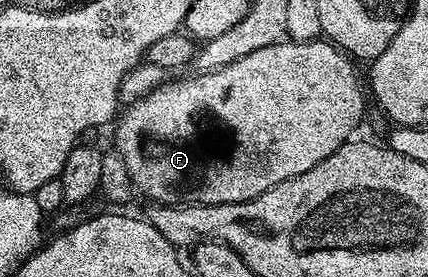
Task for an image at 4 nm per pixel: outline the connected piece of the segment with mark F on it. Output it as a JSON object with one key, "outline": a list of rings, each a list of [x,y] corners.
{"outline":[[[323,38],[318,39],[302,39],[299,41],[281,41],[274,45],[266,45],[266,49],[254,49],[254,53],[246,53],[246,57],[242,57],[238,61],[234,61],[230,65],[220,67],[217,71],[206,71],[203,73],[192,73],[189,79],[176,79],[173,83],[164,83],[161,87],[153,89],[149,95],[144,95],[141,99],[136,99],[128,108],[123,108],[122,114],[119,116],[116,127],[116,145],[114,145],[114,151],[121,155],[122,161],[126,161],[126,169],[130,173],[132,178],[133,188],[137,192],[140,191],[148,198],[148,201],[152,203],[184,203],[185,201],[190,203],[248,203],[254,197],[258,197],[262,193],[266,193],[266,189],[270,189],[274,185],[278,185],[282,181],[286,181],[290,177],[298,177],[302,173],[306,173],[306,169],[314,169],[314,165],[318,165],[318,161],[326,161],[326,157],[330,157],[330,153],[334,153],[340,146],[346,142],[349,142],[353,138],[352,135],[356,131],[356,126],[360,123],[360,118],[364,115],[364,95],[366,99],[366,91],[360,88],[360,79],[356,76],[353,60],[349,58],[345,52],[341,51],[335,43],[331,41],[325,41]]]}

